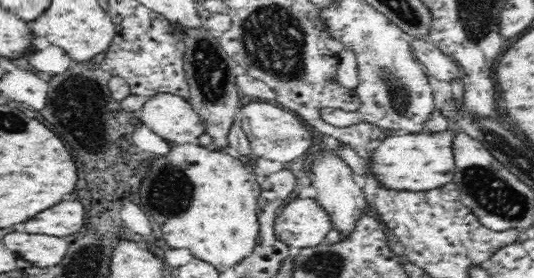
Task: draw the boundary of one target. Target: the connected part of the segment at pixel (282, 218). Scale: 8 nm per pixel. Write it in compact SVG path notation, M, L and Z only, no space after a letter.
M298 195L281 209L274 228L278 240L297 251L326 240L333 224L330 213L317 199Z

